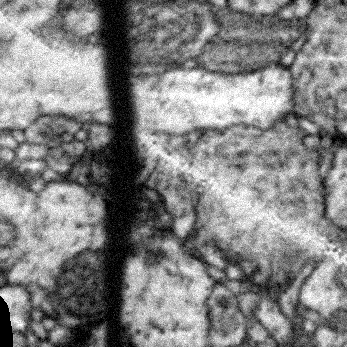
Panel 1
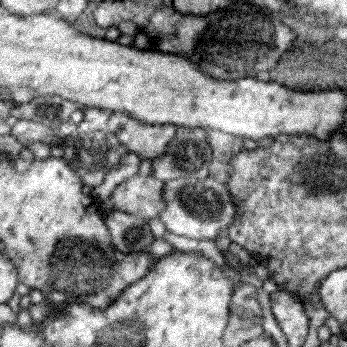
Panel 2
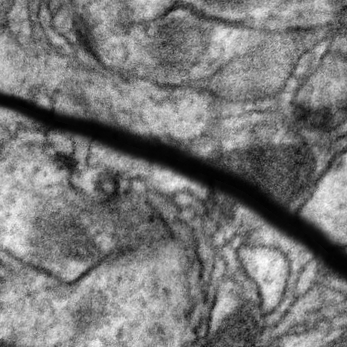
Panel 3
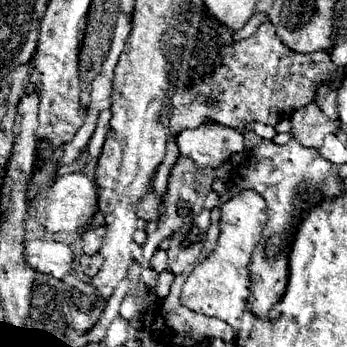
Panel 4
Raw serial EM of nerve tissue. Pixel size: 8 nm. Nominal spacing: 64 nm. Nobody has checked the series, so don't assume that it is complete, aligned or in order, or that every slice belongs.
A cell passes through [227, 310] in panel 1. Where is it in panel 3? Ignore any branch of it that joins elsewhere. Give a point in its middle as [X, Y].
[201, 312]

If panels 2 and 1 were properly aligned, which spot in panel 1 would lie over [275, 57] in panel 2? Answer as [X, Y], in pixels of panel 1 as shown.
[204, 46]

